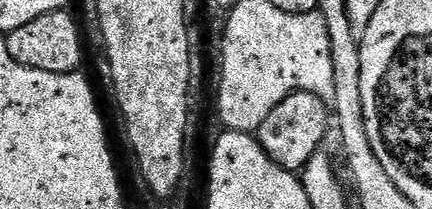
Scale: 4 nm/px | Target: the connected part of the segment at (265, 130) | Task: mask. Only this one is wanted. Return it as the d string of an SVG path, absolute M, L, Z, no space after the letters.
M299 90L297 94L286 96L286 100L282 100L266 120L262 120L258 131L260 147L274 164L293 172L303 171L304 165L323 147L320 145L328 134L328 122L330 126L330 110L325 99Z

